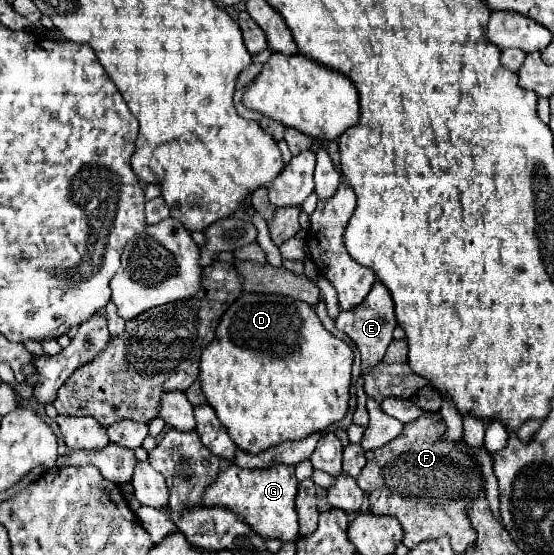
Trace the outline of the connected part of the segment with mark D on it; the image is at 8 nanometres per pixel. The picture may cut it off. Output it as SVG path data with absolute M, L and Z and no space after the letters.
M244 292L222 314L214 340L202 352L200 384L234 444L250 454L258 454L286 440L302 440L312 432L326 432L342 420L350 398L350 368L350 346L322 328L310 304L280 294Z

